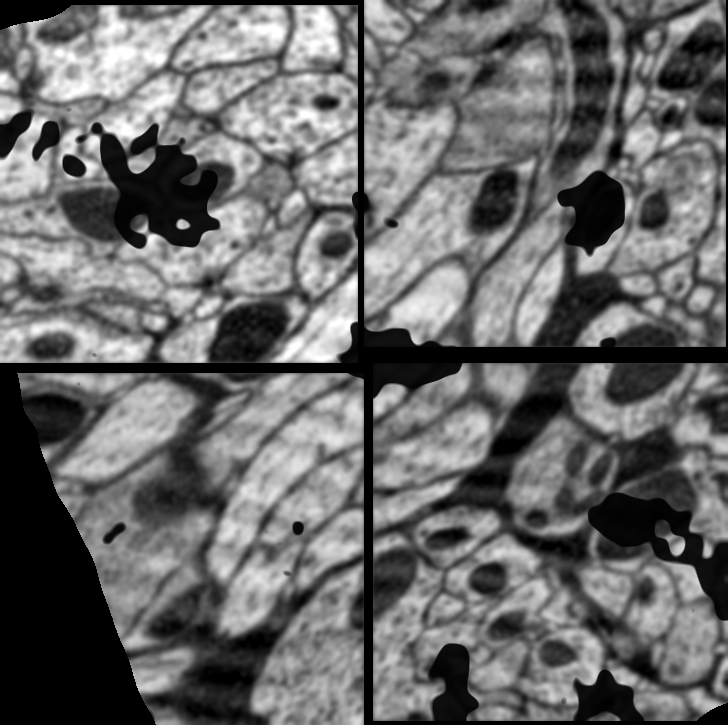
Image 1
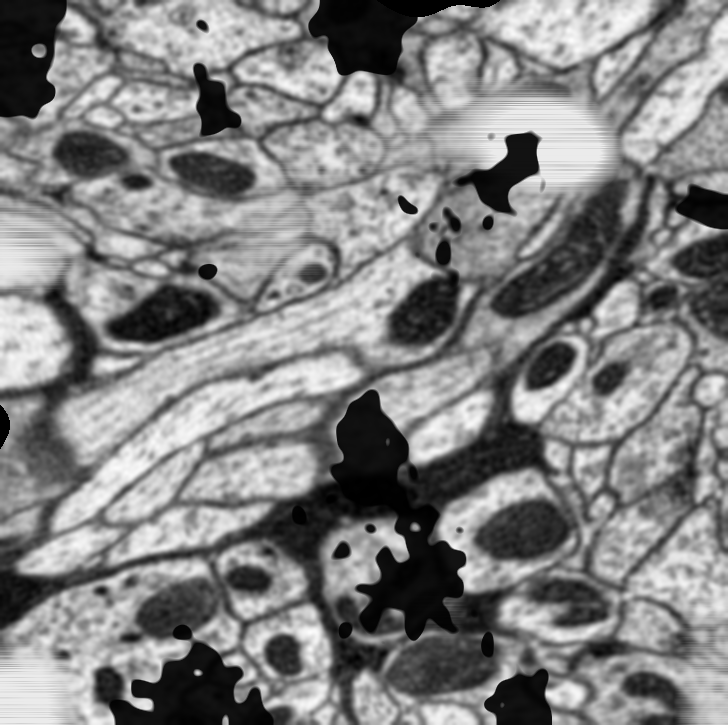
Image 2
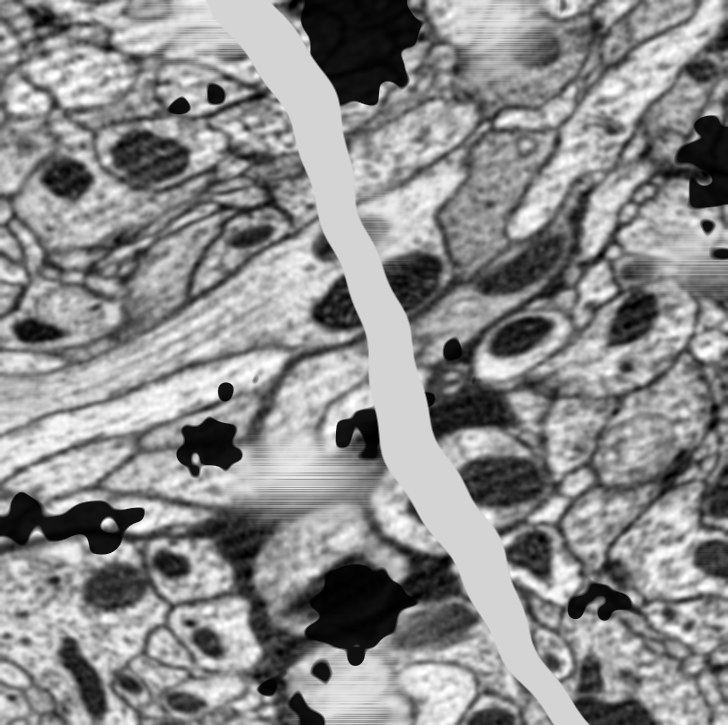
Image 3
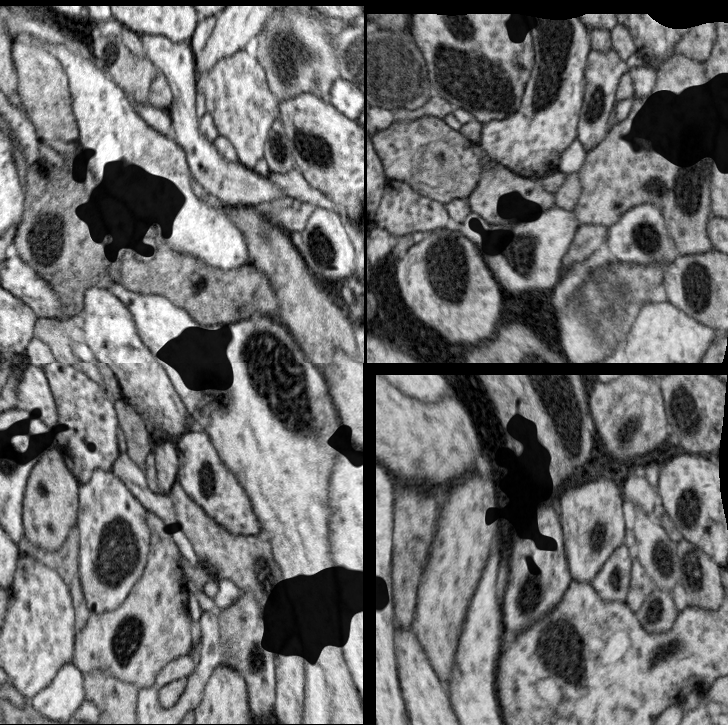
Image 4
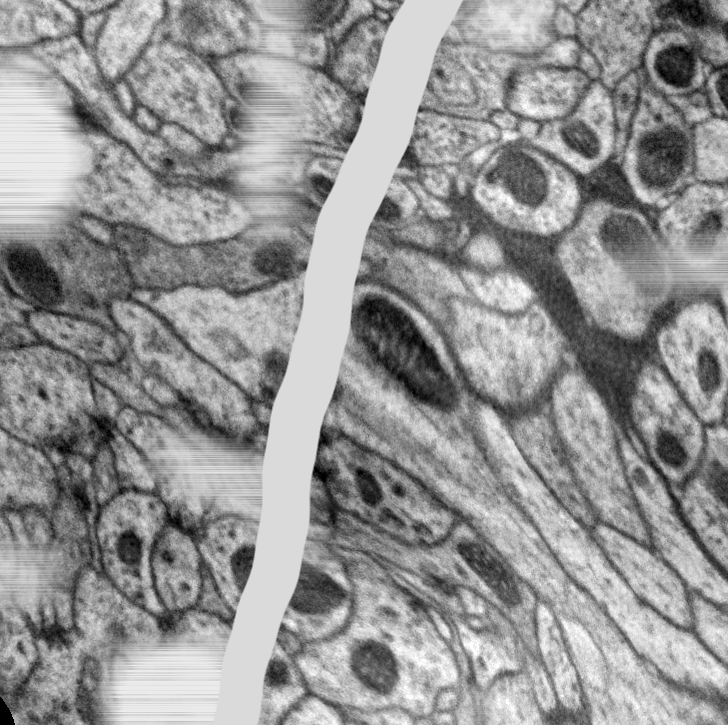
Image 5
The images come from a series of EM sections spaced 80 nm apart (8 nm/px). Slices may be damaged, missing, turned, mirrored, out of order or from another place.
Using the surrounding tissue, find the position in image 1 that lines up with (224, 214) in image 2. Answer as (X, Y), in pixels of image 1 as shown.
(228, 224)

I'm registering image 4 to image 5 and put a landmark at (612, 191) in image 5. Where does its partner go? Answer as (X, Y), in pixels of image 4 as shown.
(539, 332)

